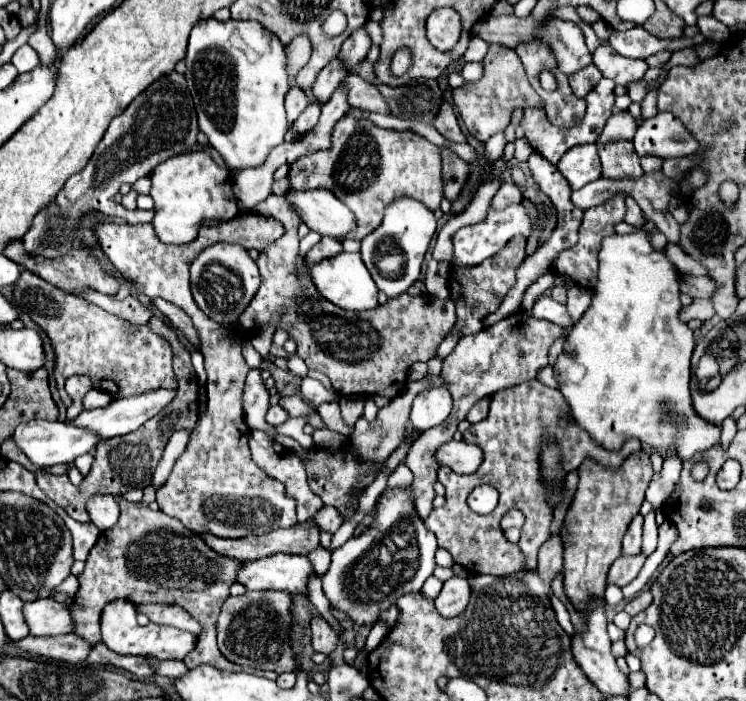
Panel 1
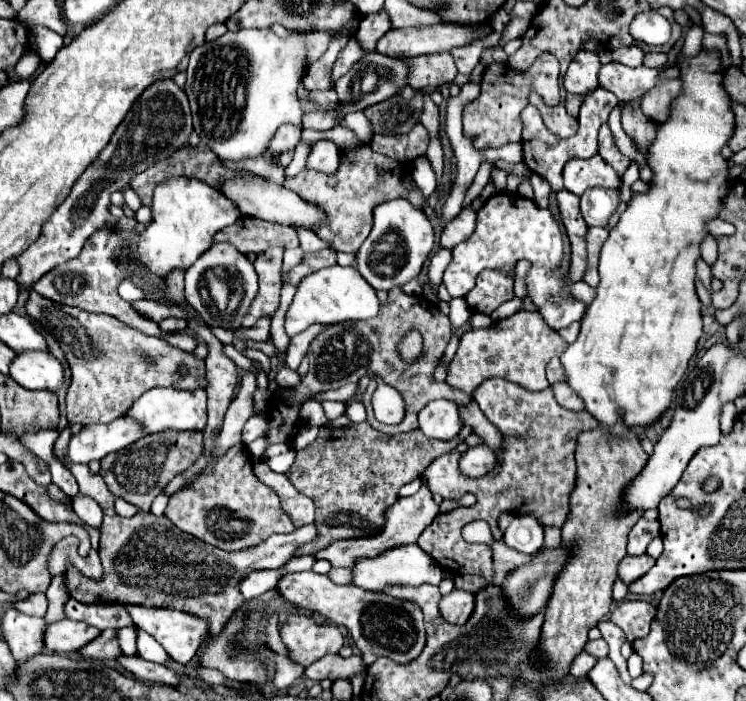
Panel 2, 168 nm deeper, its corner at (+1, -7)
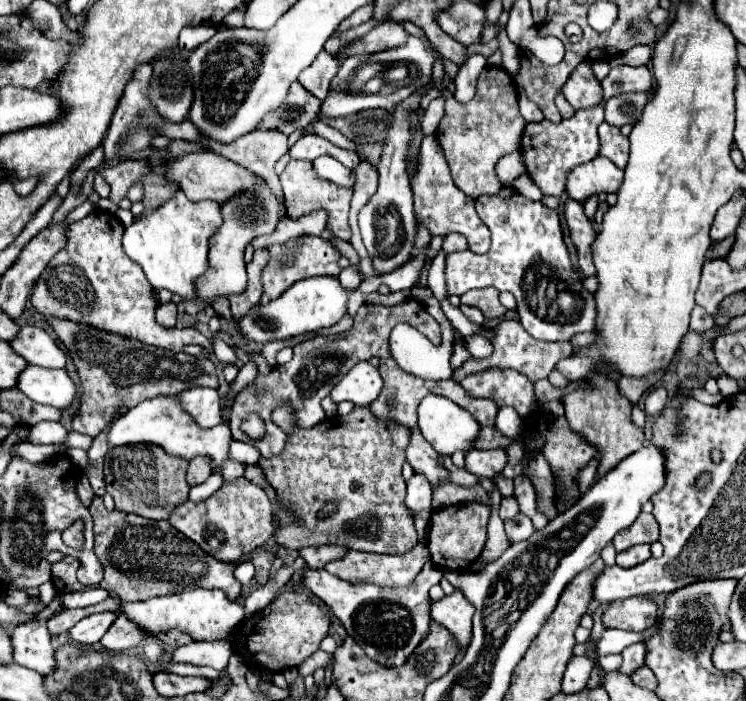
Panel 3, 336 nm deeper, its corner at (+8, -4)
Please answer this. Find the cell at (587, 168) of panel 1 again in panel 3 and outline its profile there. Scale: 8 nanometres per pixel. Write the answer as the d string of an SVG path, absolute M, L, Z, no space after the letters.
M598 156L596 160L582 164L568 174L566 192L572 200L584 202L600 192L616 192L622 184L622 176L624 172L620 168L616 168L608 158Z

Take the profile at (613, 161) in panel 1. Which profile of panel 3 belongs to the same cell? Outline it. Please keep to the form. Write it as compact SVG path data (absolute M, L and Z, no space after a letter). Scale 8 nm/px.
M602 122L598 132L600 132L600 142L602 142L600 154L610 158L618 168L624 168L628 162L628 150L630 150L628 138L620 134L620 128L610 126L608 122Z

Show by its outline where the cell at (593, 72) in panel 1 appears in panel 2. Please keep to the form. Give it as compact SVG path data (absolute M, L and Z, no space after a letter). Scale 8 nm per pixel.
M569 93L569 95L567 95L567 105L565 105L565 107L567 107L567 113L573 115L573 117L577 117L583 101L585 101L583 95L571 95L571 93Z

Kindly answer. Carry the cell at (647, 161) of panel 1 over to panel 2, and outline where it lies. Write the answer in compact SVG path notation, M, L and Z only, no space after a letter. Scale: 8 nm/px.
M629 103L623 105L621 123L625 133L639 147L639 153L647 159L647 145L651 145L651 141L655 139L655 123L651 123L651 119L647 119L641 109L631 109Z

